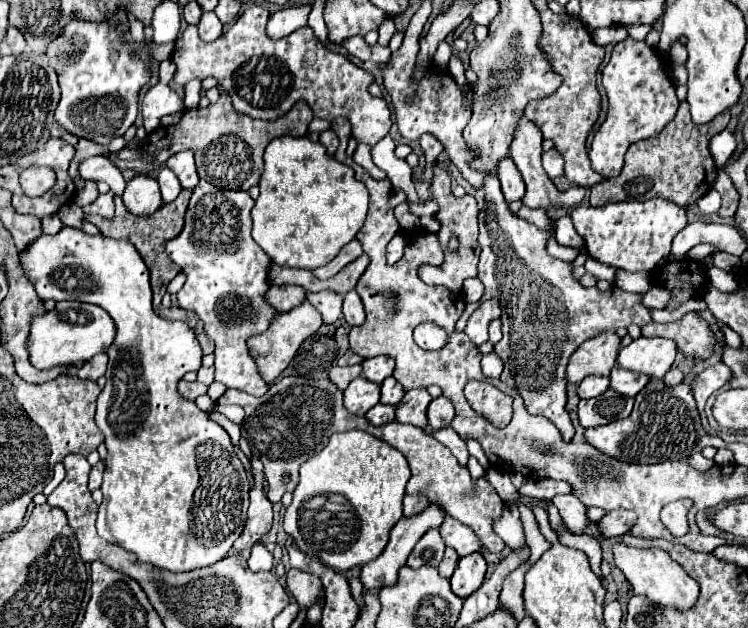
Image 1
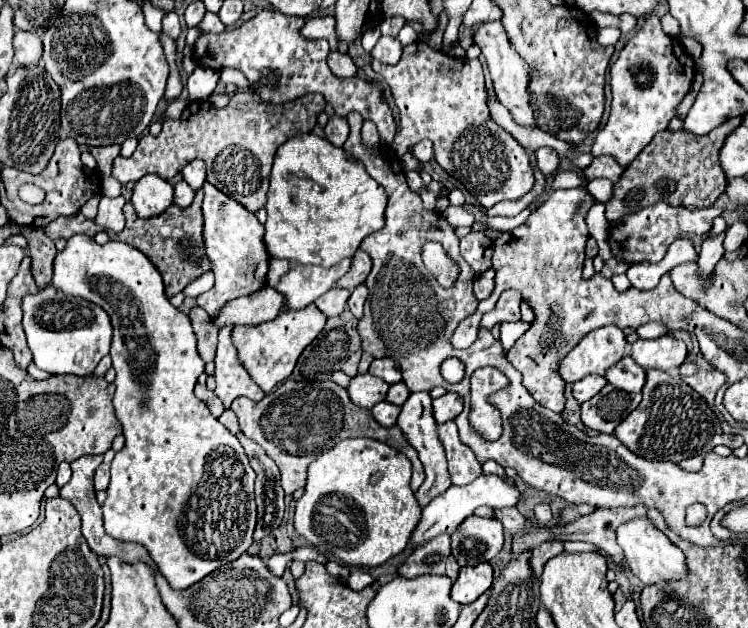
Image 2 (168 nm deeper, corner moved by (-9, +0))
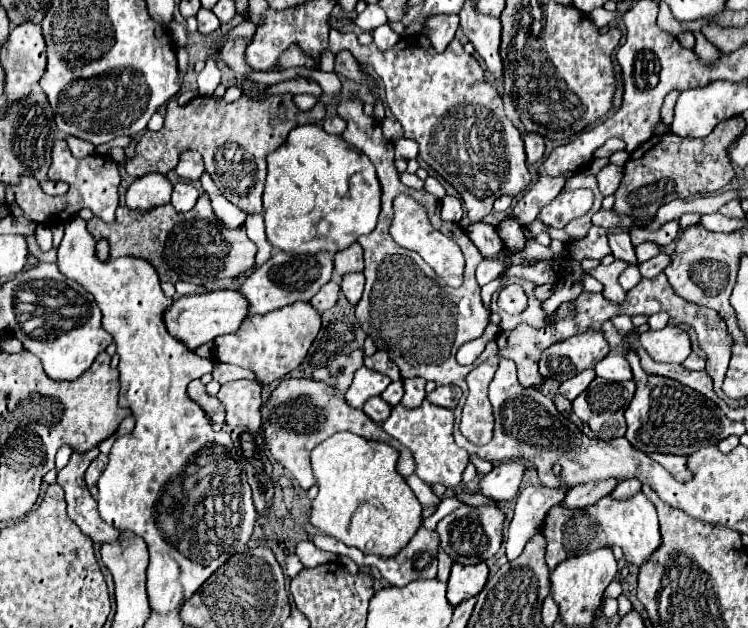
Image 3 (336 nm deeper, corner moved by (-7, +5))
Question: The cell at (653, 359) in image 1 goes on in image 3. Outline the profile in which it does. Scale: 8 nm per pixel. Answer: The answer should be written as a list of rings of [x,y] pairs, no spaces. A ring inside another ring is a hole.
[[[669,323],[661,331],[645,331],[639,335],[641,347],[653,361],[683,363],[691,353],[691,341],[683,327]]]

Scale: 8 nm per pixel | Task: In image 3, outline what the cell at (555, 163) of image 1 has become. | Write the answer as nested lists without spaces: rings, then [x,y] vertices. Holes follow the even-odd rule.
[[[525,135],[525,153],[527,153],[527,163],[533,165],[545,155],[545,139],[541,135]]]

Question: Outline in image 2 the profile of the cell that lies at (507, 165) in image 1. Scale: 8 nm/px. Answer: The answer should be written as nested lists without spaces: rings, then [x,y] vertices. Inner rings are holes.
[[[413,42],[405,46],[397,64],[385,66],[371,58],[371,66],[385,78],[399,108],[399,132],[391,144],[399,158],[417,140],[431,140],[435,162],[459,180],[483,208],[491,208],[501,200],[519,200],[531,192],[535,178],[527,152],[509,132],[491,120],[479,60],[451,58],[441,50],[429,48],[425,42]]]

